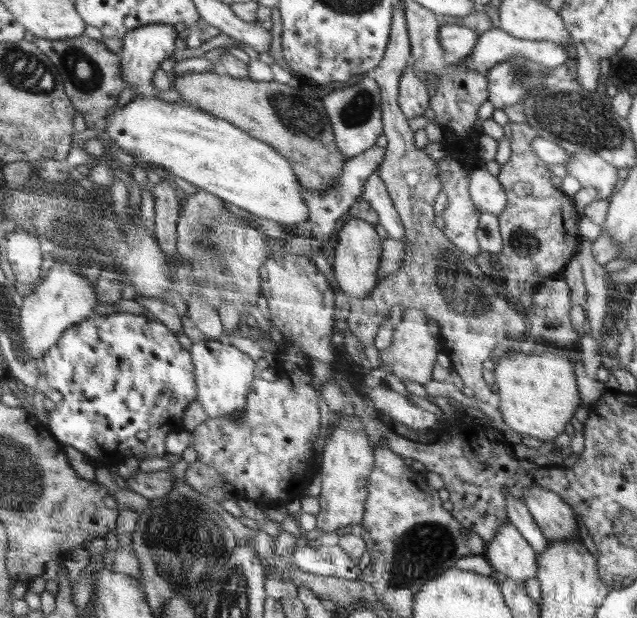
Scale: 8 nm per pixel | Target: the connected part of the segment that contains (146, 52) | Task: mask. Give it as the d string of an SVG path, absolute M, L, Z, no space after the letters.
M146 24L138 29L130 30L130 33L126 33L122 38L124 47L118 53L121 56L121 82L125 84L125 88L134 88L136 91L134 98L151 97L166 103L182 101L180 96L164 98L164 94L152 86L154 72L160 68L160 62L164 62L174 52L174 40L176 40L176 32L168 24Z

